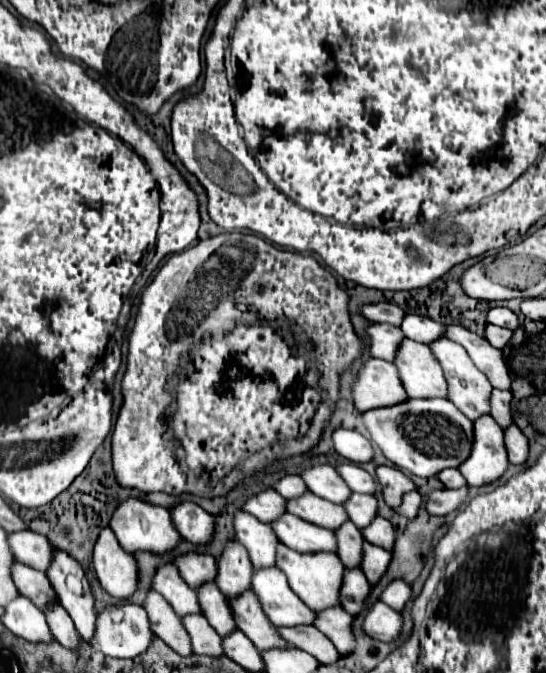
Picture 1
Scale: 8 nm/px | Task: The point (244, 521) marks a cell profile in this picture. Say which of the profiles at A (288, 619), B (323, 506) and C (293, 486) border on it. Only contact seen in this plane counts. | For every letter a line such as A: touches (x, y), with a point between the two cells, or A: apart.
A: touches (264, 566)
B: apart
C: apart

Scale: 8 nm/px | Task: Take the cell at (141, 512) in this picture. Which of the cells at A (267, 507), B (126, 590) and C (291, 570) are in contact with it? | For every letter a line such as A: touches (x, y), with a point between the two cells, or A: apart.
A: apart
B: touches (118, 541)
C: apart

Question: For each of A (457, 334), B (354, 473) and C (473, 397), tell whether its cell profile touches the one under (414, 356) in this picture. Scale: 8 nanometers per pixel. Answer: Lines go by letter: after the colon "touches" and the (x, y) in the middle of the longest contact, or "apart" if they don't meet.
A: apart
B: apart
C: touches (440, 367)

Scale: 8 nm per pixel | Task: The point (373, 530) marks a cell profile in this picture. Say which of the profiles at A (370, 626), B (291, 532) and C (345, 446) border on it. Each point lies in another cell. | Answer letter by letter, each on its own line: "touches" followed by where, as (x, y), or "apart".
A: apart
B: apart
C: apart

